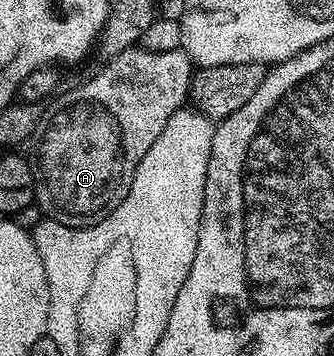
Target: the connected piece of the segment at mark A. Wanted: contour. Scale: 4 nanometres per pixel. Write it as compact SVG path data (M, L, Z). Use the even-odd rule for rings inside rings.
M135 47L126 50L126 52L120 55L109 58L103 65L106 66L104 66L95 77L88 78L83 85L78 85L75 89L68 90L67 93L59 92L57 96L49 102L51 105L48 106L46 110L44 108L41 110L36 126L38 154L32 157L32 188L34 190L34 199L37 208L42 208L41 216L43 218L55 221L61 225L67 225L70 229L90 229L93 225L99 225L102 221L105 221L107 217L111 217L112 214L116 212L120 207L120 203L128 195L130 184L136 175L136 167L140 163L140 159L144 159L148 147L152 147L152 143L156 143L156 139L160 139L160 131L164 131L164 123L168 123L168 119L172 119L172 115L179 112L179 110L185 106L182 104L187 104L188 101L190 78L192 76L192 62L190 58L182 52L181 48L164 51L163 53L149 53L144 48Z

